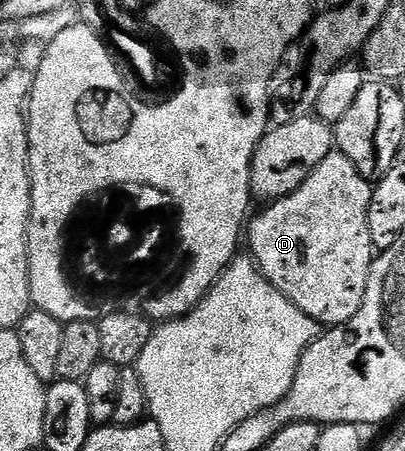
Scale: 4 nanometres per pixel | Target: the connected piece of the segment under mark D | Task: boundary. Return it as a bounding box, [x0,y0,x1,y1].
[247,149,375,328]

